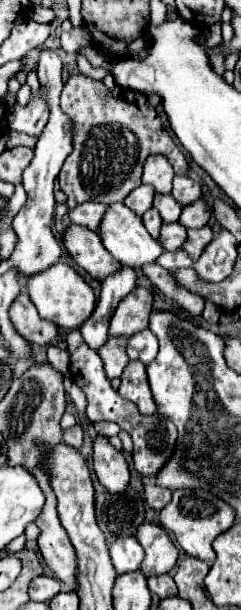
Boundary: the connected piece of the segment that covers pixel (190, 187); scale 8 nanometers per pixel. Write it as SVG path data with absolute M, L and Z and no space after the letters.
M175 176L173 178L173 192L171 192L171 196L179 204L187 206L187 204L191 204L191 202L201 198L201 186L195 180L191 180L189 176Z

